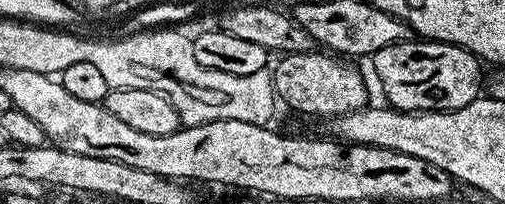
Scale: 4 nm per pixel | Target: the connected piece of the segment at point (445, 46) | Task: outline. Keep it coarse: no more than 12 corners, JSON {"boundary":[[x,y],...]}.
{"boundary":[[404,41],[369,63],[397,111],[456,111],[481,95],[464,47]]}

